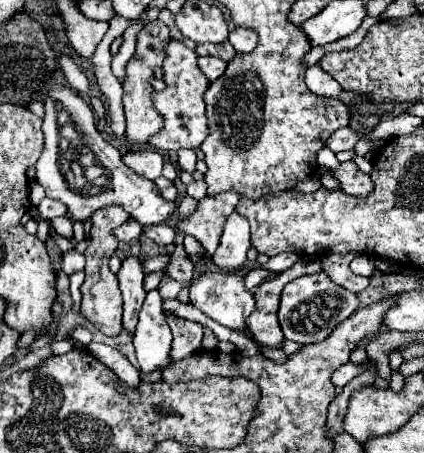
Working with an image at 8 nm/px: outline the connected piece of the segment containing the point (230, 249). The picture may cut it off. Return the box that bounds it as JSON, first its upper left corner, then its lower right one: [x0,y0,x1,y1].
[213,213,249,271]

